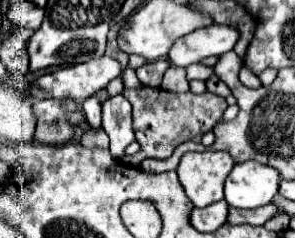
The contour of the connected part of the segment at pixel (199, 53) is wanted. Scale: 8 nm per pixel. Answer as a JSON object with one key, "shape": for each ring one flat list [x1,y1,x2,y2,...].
{"shape":[[209,25,177,39,169,51,169,61,177,67,189,67,211,55,223,55,235,47,239,33,231,25]]}

